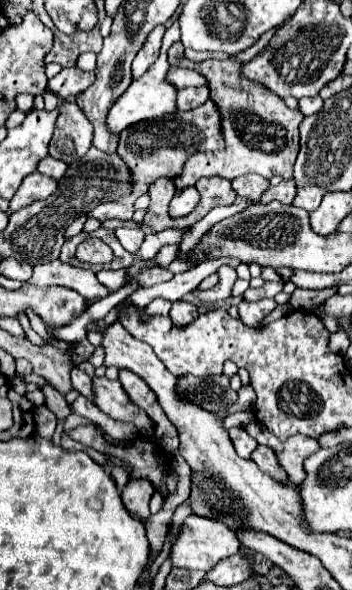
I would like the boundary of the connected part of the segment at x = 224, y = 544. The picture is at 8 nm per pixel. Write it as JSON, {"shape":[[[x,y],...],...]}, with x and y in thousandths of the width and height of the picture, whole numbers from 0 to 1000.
{"shape":[[[543,873],[526,880],[526,886],[514,893],[514,907],[503,910],[503,917],[491,924],[486,951],[491,951],[491,961],[594,968],[594,961],[611,961],[611,954],[622,954],[628,947],[668,941],[679,934],[679,927],[685,927],[685,920],[673,917],[662,900],[639,886],[622,886],[605,880],[577,880],[571,873]]]}

